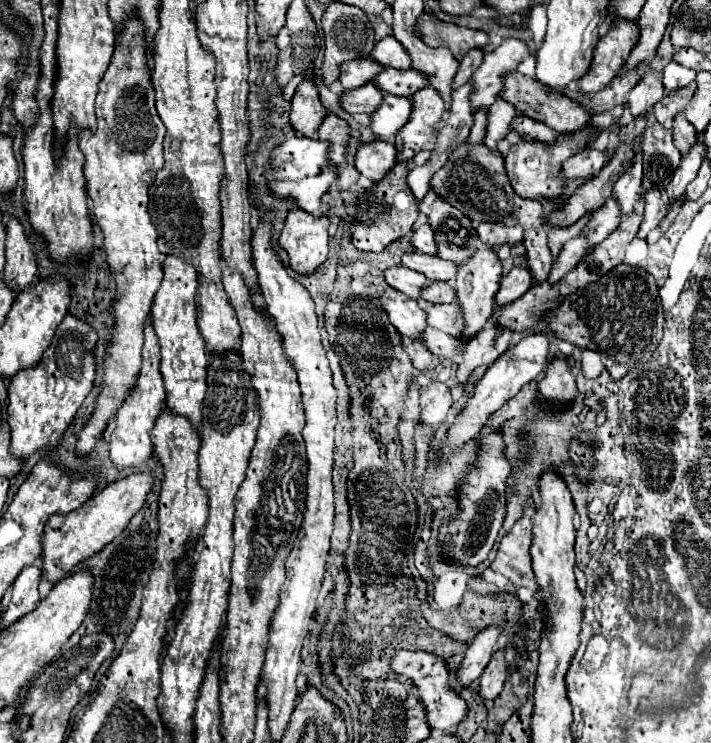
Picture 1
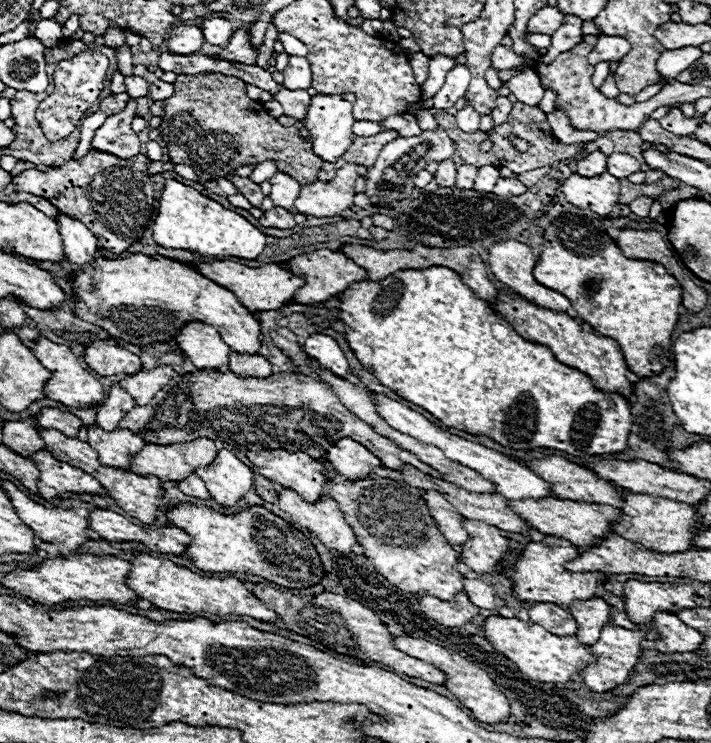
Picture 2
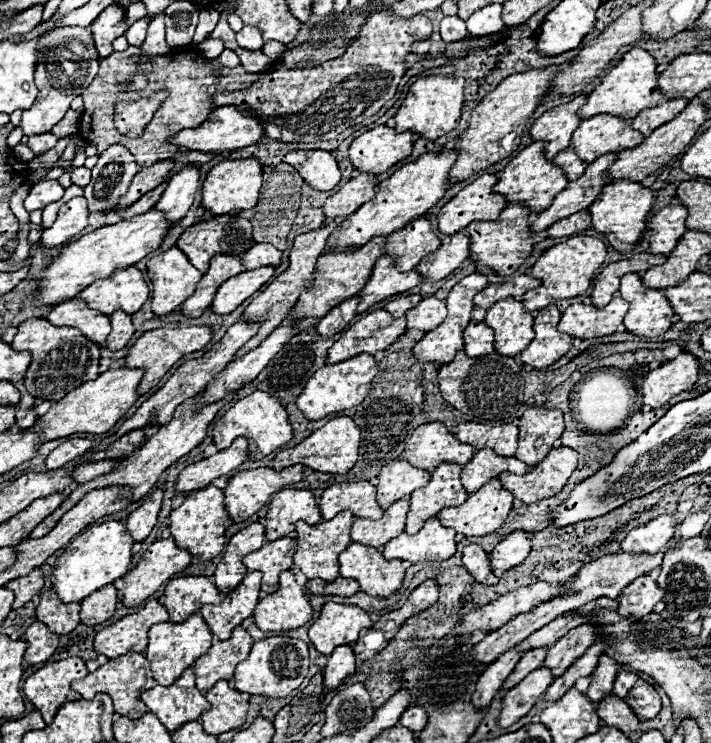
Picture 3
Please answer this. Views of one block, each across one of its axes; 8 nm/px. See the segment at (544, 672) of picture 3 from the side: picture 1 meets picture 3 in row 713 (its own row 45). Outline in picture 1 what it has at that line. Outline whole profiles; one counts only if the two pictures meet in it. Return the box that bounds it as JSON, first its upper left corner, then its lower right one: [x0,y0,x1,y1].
[470,38,530,110]

